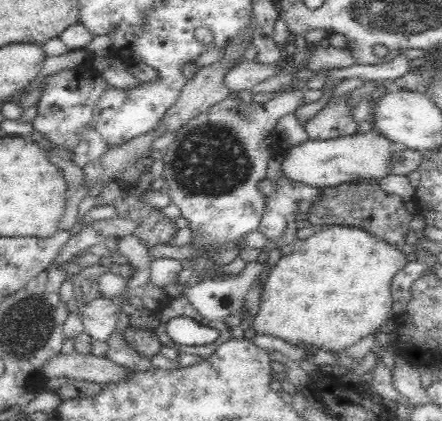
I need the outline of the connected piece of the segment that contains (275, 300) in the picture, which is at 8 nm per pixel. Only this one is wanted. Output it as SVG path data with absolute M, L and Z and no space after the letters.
M338 225L321 226L312 235L294 242L293 245L294 248L292 253L279 258L276 264L271 268L267 282L263 285L260 298L260 312L258 312L258 316L252 321L257 334L270 335L282 339L290 345L297 346L300 343L311 344L312 346L317 346L321 349L324 348L324 351L328 351L329 353L334 353L348 350L351 345L354 345L364 337L375 333L377 329L385 324L387 319L392 318L394 310L391 282L394 275L397 272L400 272L408 262L406 260L406 254L402 253L396 245L388 244L388 242L384 242L384 240L366 232L364 229L354 226Z

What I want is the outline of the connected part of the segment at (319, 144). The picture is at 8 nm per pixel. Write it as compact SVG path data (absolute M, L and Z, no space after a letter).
M370 131L330 140L310 140L284 150L280 156L280 179L314 187L336 186L352 180L380 180L390 172L390 144L385 136Z

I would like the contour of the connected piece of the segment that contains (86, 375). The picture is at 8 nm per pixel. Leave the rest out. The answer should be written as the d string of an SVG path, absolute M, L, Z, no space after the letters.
M58 354L48 360L43 367L43 374L50 378L69 377L70 380L82 380L92 383L106 385L107 383L118 383L129 378L129 370L115 364L112 360L96 357L88 354L83 356L74 354Z

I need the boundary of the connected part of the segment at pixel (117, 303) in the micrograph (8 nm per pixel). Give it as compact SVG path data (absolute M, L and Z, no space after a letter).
M98 290L96 298L86 303L81 315L84 333L92 341L108 342L116 330L119 313L125 313L125 306L126 304L123 305L123 300L120 297L106 299Z

